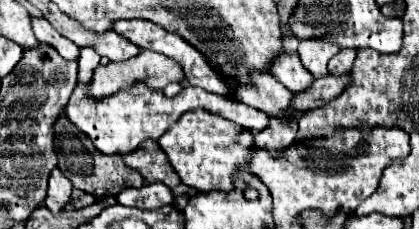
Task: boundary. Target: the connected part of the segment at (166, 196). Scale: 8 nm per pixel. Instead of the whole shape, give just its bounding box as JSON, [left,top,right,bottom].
[118,183,174,209]

